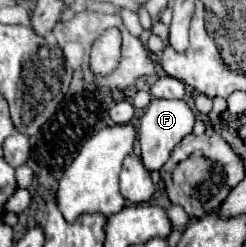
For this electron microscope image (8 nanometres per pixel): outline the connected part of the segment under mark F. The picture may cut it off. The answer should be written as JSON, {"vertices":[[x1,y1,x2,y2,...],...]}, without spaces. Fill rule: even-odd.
{"vertices":[[154,98,146,108,144,108,144,116,140,118,140,146,142,146,142,160,146,164,146,168,150,172,160,170,162,164,168,160,172,148,192,132,194,128,194,120,196,114,192,112,192,108,184,102,184,100,166,100,166,98]]}

